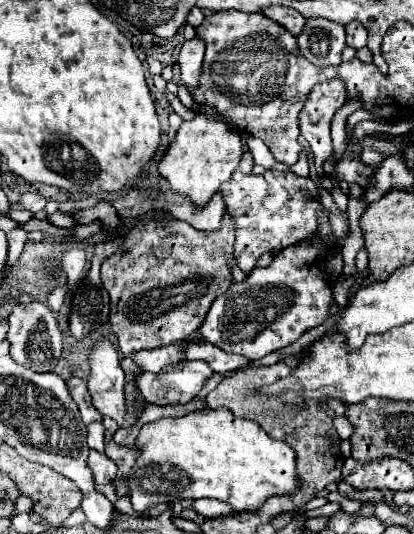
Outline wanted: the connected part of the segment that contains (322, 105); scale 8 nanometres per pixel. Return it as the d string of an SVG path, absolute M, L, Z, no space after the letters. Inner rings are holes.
M339 78L327 80L323 84L317 84L313 92L309 94L309 100L305 102L305 108L301 110L301 136L309 142L313 152L313 164L321 178L325 178L323 164L333 154L331 148L331 136L329 126L333 114L347 102L347 88L345 82Z

